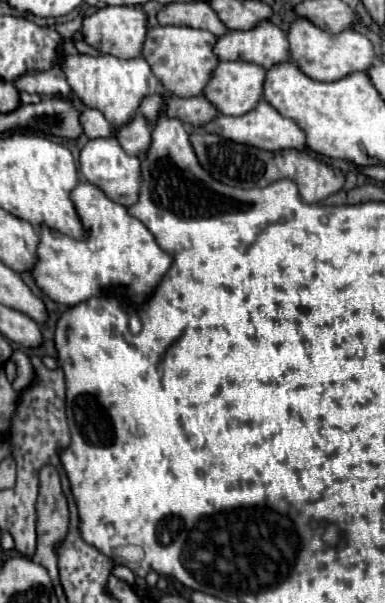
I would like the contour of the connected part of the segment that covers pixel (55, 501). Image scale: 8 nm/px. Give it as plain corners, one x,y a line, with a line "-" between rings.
43,466
39,476
41,476
41,488
39,488
39,500
37,500
39,542
37,542
35,556
31,560
47,568
53,580
53,586
59,586
55,544
61,542
67,534
67,526
69,526
67,500
61,494
59,474
53,466

